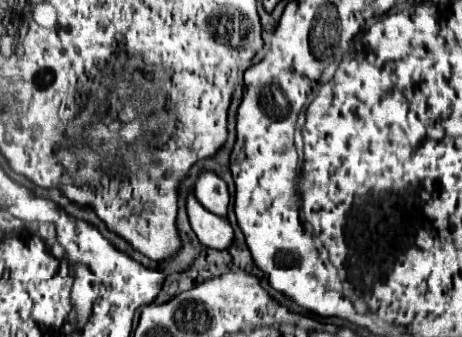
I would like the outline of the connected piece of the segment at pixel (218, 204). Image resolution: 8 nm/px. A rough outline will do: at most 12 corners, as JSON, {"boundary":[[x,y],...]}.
{"boundary":[[202,172],[196,200],[226,218],[228,186],[214,172]]}

